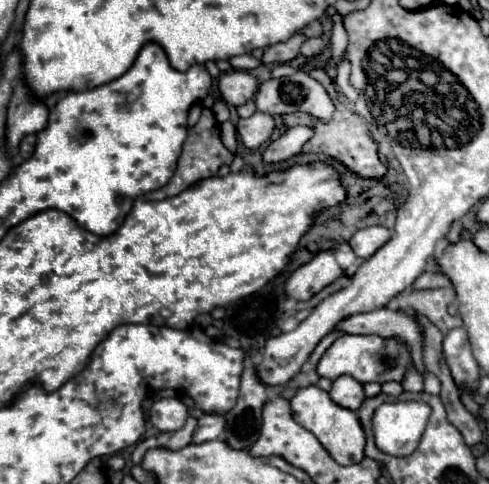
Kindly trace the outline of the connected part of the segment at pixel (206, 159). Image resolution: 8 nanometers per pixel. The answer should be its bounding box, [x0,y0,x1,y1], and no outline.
[144,108,234,200]

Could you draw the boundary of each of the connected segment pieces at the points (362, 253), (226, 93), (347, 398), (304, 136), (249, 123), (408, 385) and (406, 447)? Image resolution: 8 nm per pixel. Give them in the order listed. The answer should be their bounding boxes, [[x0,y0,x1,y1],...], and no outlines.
[[348,226,392,258],[218,70,260,106],[330,376,364,410],[262,126,312,164],[236,112,274,148],[402,370,424,394],[372,402,428,454]]

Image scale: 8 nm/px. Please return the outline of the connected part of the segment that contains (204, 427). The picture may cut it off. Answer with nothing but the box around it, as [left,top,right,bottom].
[192,414,226,442]

